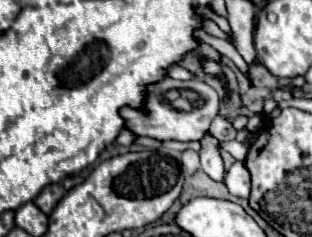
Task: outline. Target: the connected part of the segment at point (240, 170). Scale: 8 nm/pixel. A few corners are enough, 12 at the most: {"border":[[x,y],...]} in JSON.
{"border":[[239,161],[225,175],[225,185],[235,197],[249,197],[251,175]]}

